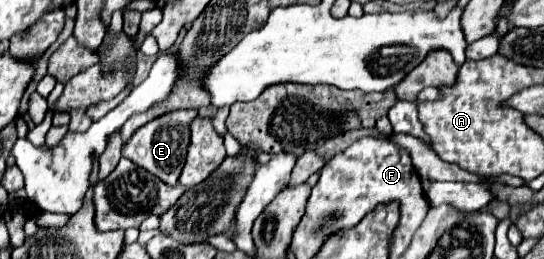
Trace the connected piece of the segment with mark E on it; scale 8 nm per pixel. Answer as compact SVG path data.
M186 109L186 111L166 113L150 123L146 123L130 137L130 141L122 149L122 155L128 157L130 161L134 161L136 165L140 165L142 169L146 169L148 173L156 175L164 183L176 185L180 171L184 167L184 161L186 161L186 149L190 143L190 119L192 117L196 117L196 111Z

